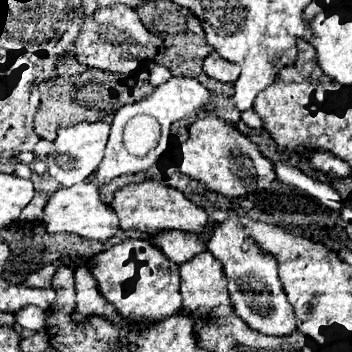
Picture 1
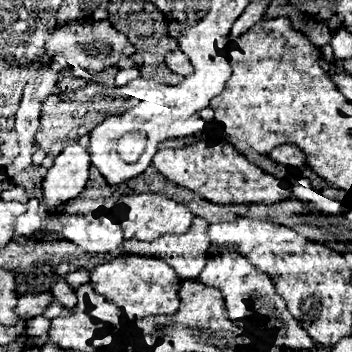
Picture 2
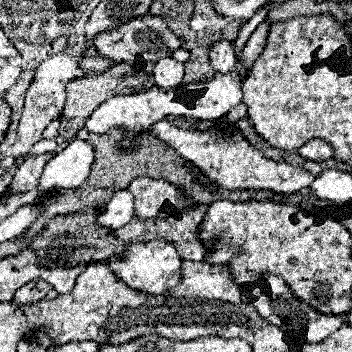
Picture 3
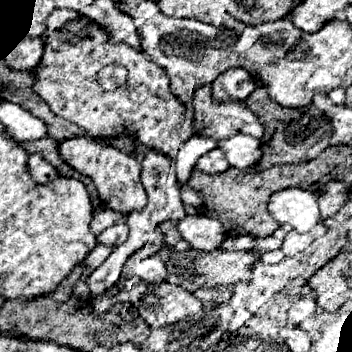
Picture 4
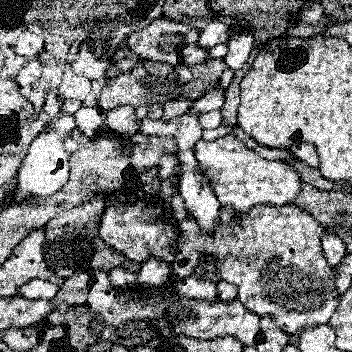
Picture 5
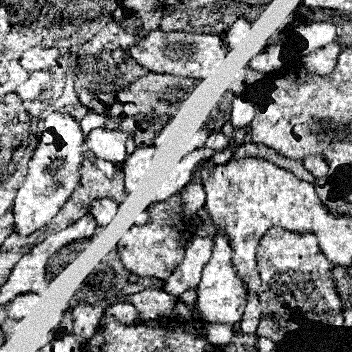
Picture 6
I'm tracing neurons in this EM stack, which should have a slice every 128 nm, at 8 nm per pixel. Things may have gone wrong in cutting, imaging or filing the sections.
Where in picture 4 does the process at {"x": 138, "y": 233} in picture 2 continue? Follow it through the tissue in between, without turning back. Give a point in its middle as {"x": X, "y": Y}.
{"x": 212, "y": 160}

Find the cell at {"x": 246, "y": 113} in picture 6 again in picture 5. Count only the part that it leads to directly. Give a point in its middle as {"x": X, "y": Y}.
{"x": 240, "y": 45}

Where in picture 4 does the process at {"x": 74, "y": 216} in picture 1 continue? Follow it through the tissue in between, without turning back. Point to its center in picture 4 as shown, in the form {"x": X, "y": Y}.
{"x": 241, "y": 151}

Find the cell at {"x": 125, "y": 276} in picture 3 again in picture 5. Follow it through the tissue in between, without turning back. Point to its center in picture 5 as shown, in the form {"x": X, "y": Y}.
{"x": 154, "y": 273}

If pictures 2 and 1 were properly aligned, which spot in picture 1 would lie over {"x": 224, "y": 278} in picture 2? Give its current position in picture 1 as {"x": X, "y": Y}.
{"x": 222, "y": 273}

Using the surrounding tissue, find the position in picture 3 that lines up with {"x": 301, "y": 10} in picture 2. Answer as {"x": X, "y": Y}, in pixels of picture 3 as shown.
{"x": 339, "y": 0}

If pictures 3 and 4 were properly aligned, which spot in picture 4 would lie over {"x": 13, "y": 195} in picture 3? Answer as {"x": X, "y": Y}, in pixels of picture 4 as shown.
{"x": 341, "y": 197}

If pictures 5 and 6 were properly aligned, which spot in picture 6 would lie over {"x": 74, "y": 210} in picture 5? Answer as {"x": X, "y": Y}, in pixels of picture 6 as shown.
{"x": 75, "y": 227}

